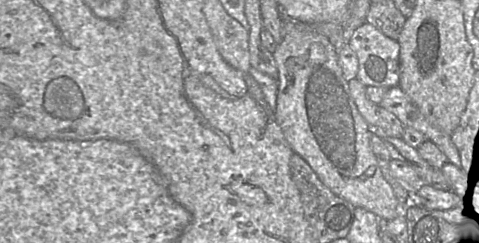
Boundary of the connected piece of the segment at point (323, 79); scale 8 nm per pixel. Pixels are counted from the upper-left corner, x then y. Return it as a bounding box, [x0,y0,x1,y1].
[273,19,403,221]

